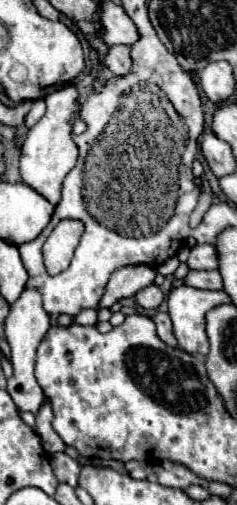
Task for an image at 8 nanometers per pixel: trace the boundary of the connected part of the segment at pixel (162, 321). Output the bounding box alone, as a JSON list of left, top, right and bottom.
[154,313,178,347]

